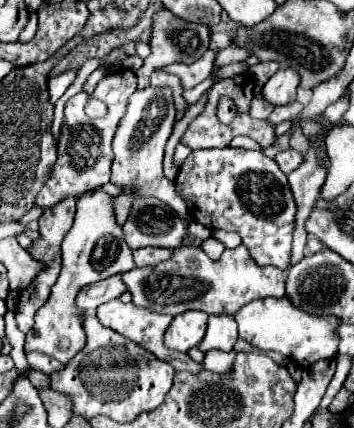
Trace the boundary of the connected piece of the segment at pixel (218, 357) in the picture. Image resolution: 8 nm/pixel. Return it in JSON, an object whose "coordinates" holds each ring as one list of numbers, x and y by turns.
{"coordinates":[[208,350,206,358,204,358,204,366,212,372,228,372,228,368,232,368,232,362,236,358,236,352,230,350,230,352,222,352,222,350]]}

